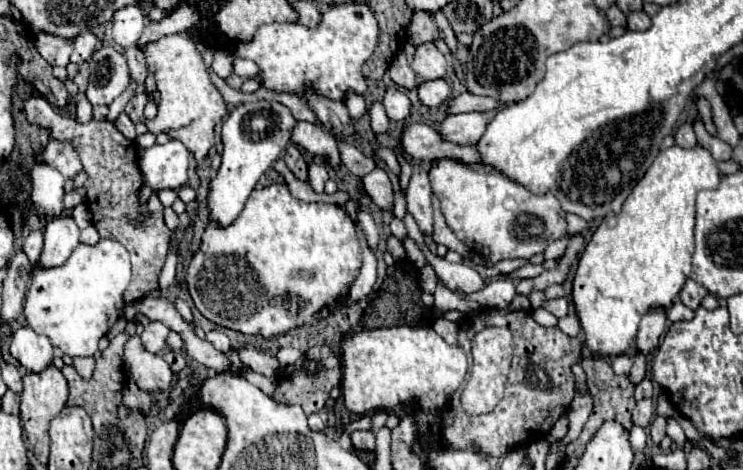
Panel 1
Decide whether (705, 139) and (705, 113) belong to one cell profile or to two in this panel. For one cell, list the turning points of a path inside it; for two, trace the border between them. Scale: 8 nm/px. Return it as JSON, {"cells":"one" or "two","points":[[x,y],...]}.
{"cells":"two","points":[[698,118],[700,118],[703,121],[703,124],[705,125],[707,132],[709,132],[709,134],[712,134],[713,136],[716,136]]}

